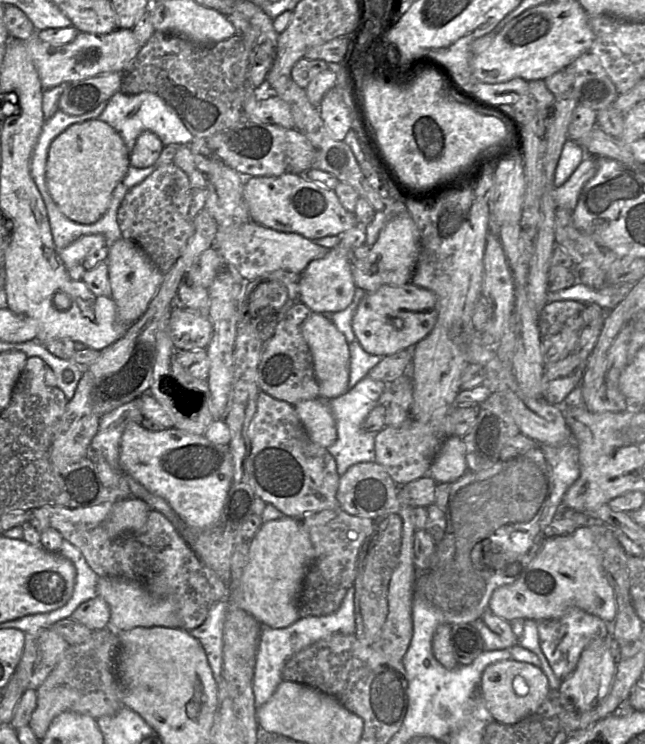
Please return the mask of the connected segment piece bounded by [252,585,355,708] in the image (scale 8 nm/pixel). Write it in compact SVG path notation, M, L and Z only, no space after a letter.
M353 585L347 591L339 609L332 614L304 616L294 622L294 624L284 628L262 627L252 678L252 689L256 708L264 705L272 697L278 685L283 681L281 676L282 669L292 656L315 642L333 634L355 633L354 598L355 589Z

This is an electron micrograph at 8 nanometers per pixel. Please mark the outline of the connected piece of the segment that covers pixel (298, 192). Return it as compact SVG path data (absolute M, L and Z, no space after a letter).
M303 174L247 177L243 197L252 221L277 231L298 233L311 240L340 236L359 224L355 214L341 205L333 189L316 184Z

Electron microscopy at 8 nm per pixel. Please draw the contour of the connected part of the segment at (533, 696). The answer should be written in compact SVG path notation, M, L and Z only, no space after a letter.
M514 659L490 664L479 684L479 692L491 717L502 724L514 724L535 713L549 690L549 681L541 668Z

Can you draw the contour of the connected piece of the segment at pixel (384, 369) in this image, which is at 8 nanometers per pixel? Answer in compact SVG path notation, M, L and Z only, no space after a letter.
M405 349L392 355L384 356L368 373L367 377L392 384L406 374L411 378L413 349Z

